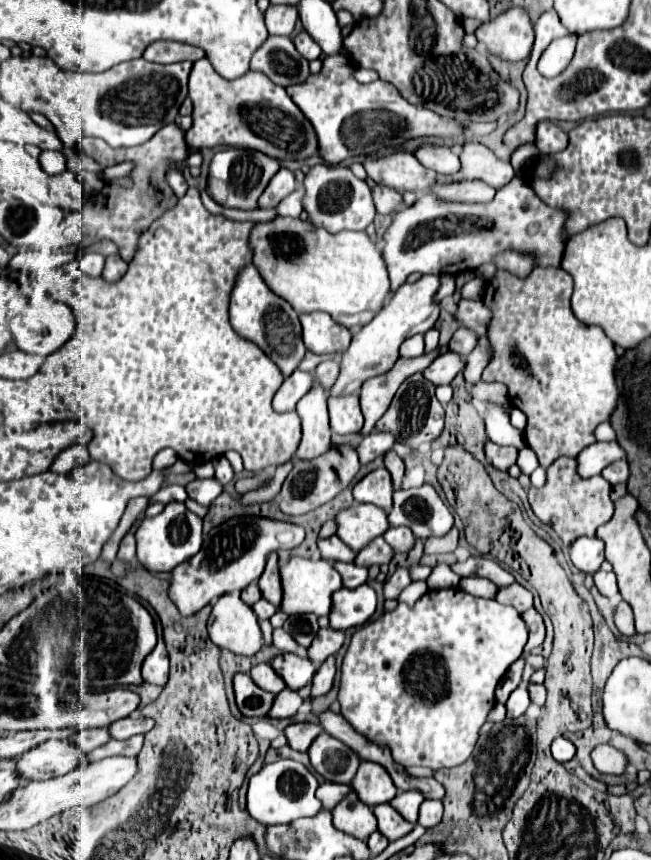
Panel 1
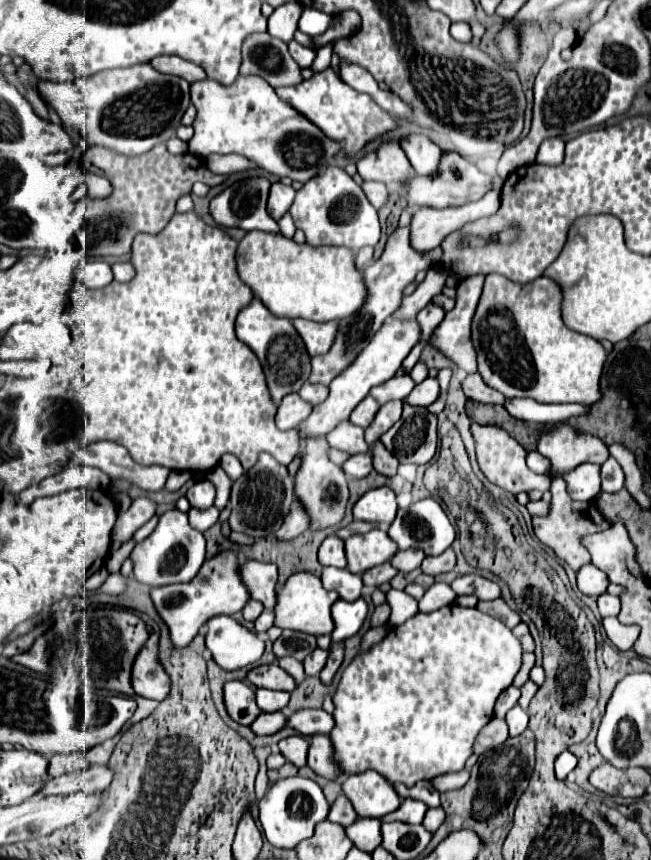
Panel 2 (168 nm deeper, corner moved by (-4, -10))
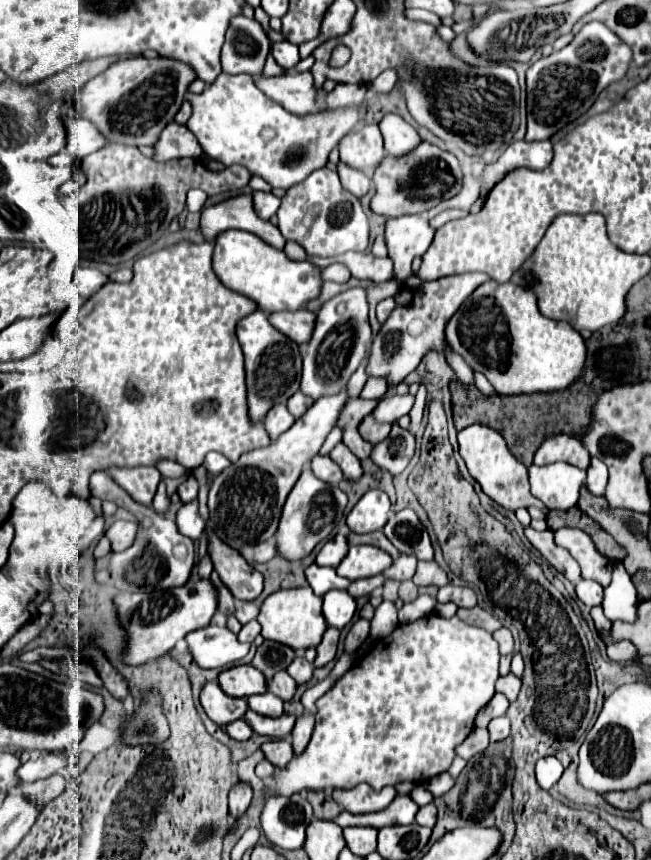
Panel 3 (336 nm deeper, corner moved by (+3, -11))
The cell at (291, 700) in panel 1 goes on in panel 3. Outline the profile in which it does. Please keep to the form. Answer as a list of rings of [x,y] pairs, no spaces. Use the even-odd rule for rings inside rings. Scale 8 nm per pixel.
[[[241,718],[241,720],[231,722],[231,724],[227,726],[227,734],[229,734],[231,738],[235,738],[235,740],[249,740],[249,738],[253,736],[253,728],[245,722],[245,718]]]

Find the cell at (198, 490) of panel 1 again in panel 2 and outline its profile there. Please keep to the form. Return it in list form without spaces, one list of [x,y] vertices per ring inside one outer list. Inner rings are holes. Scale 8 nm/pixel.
[[[206,479],[196,481],[196,483],[188,489],[188,493],[186,493],[190,505],[196,507],[196,509],[208,509],[208,507],[214,503],[214,495],[216,495],[214,485],[212,485],[210,481],[206,481]]]

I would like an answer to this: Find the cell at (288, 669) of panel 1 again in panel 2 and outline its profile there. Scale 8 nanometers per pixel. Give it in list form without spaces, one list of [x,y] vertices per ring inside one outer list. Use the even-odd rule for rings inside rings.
[[[258,665],[248,671],[246,679],[254,687],[264,687],[264,689],[276,689],[276,691],[292,691],[296,687],[294,679],[280,669],[278,665]]]

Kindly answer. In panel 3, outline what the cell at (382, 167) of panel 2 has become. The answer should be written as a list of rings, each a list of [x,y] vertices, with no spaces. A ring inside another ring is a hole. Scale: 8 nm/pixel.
[[[367,124],[357,132],[349,132],[339,142],[339,152],[341,162],[367,174],[371,174],[383,162],[383,158],[389,156],[383,148],[383,136],[377,124]]]

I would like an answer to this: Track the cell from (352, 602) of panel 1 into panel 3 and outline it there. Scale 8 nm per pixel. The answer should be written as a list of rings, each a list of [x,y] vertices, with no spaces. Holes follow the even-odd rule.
[[[329,590],[323,596],[323,616],[329,626],[333,628],[343,628],[351,622],[355,614],[355,598],[349,596],[345,590]]]

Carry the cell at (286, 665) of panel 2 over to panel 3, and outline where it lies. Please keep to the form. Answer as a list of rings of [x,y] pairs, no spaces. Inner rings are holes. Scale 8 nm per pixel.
[[[279,670],[269,684],[269,690],[283,700],[291,700],[295,694],[295,688],[297,688],[297,682],[285,670]]]

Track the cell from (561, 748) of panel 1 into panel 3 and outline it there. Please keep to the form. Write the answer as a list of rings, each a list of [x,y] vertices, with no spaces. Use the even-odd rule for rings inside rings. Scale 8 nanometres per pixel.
[[[545,756],[545,758],[541,758],[541,760],[537,762],[535,772],[537,772],[537,782],[539,782],[539,786],[545,788],[545,790],[549,790],[549,788],[555,786],[557,780],[561,778],[561,774],[563,774],[563,764],[561,764],[555,756]]]

